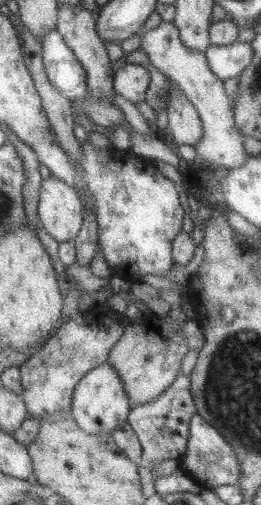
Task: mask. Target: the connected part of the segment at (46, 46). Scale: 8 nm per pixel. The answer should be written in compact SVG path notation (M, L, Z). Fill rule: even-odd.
M55 28L41 42L41 61L46 78L64 98L69 101L86 98L84 69Z

